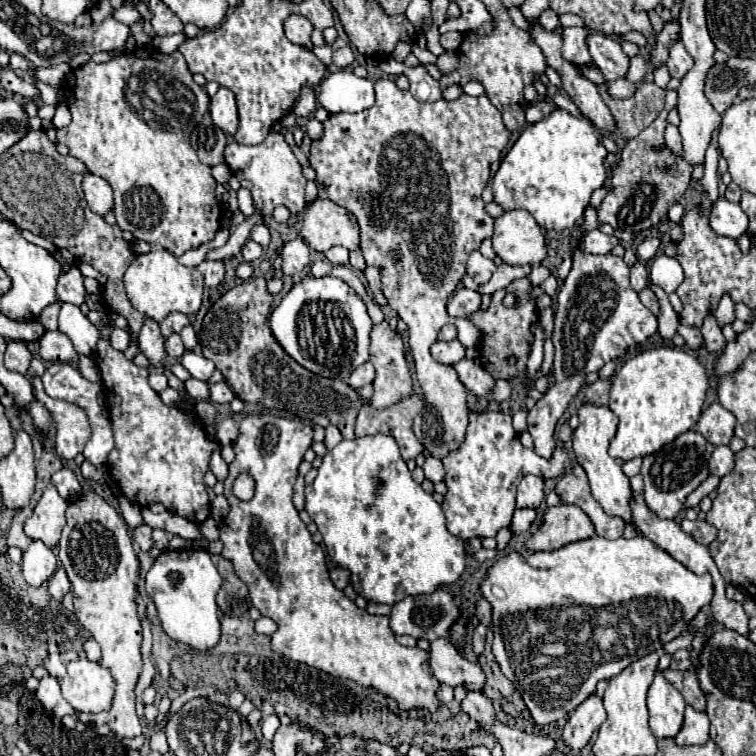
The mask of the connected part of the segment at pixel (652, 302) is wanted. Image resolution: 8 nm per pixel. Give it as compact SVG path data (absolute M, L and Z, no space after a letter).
M648 287L648 289L642 289L640 291L640 301L658 317L658 313L660 313L660 307L658 307L658 299L656 299L656 295L652 293L652 289Z

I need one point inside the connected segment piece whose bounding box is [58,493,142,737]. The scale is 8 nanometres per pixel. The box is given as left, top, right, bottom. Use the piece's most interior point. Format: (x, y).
(96, 552)

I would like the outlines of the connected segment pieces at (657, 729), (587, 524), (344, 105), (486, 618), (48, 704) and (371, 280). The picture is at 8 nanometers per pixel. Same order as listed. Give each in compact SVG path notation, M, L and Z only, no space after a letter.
M658 671L648 689L650 729L656 737L674 737L680 731L684 719L686 701L678 689L674 689Z
M556 505L550 507L536 533L526 539L524 547L528 553L536 551L556 551L568 543L594 537L594 525L590 517L576 505Z
M338 69L330 71L322 83L320 83L320 95L318 103L328 111L328 113L360 113L364 109L370 109L374 105L374 83L370 79L356 77L348 69Z
M480 599L476 603L476 617L480 619L480 623L488 625L492 621L492 605L486 599Z
M44 677L40 679L40 685L36 689L36 697L38 701L42 703L42 707L54 715L54 717L64 717L64 715L70 715L78 721L78 713L76 709L70 707L70 703L60 695L60 685L56 681L56 677Z
M366 267L364 269L364 275L368 279L368 289L372 291L376 303L378 305L386 305L386 299L384 299L382 291L380 291L380 269L378 267Z

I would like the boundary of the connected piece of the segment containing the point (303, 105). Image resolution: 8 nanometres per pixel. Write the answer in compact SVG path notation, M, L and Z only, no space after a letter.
M304 87L301 90L300 97L298 97L298 101L296 101L296 105L294 105L294 115L306 119L316 111L316 104L314 91L309 87Z

